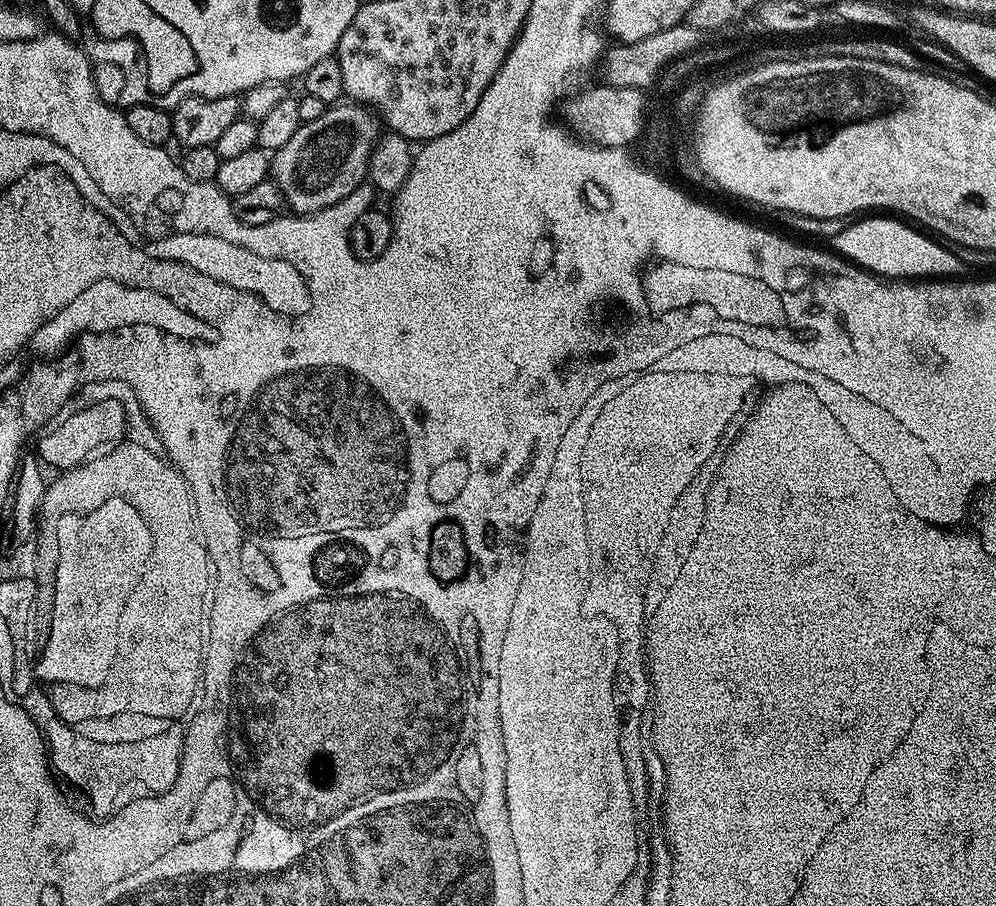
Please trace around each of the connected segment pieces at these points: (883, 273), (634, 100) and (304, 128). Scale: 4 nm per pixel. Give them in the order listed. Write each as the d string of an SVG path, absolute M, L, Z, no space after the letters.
M888 219L892 220L860 220L857 224L842 229L837 236L830 237L827 244L824 244L825 249L832 256L841 258L844 268L863 268L886 286L907 287L922 284L925 287L937 287L953 284L952 275L960 270L965 261L954 253L947 252L943 243L929 238L903 219Z
M603 82L597 84L597 88L586 89L587 87L585 87L583 90L569 95L563 101L562 109L564 108L565 120L563 120L563 123L579 139L594 144L598 148L627 149L628 144L634 143L635 145L641 139L645 125L645 93L638 88L610 86Z
M340 102L335 106L325 107L322 118L314 118L314 122L306 122L301 124L298 130L294 130L294 135L291 136L290 142L286 142L286 146L282 146L278 151L271 157L270 160L270 178L278 186L278 190L282 190L284 195L285 205L293 213L310 216L313 212L322 212L325 210L335 209L335 204L339 200L344 200L360 183L365 183L368 174L368 160L372 157L372 152L376 149L376 142L382 135L382 124L378 119L377 113L373 109L355 102Z

